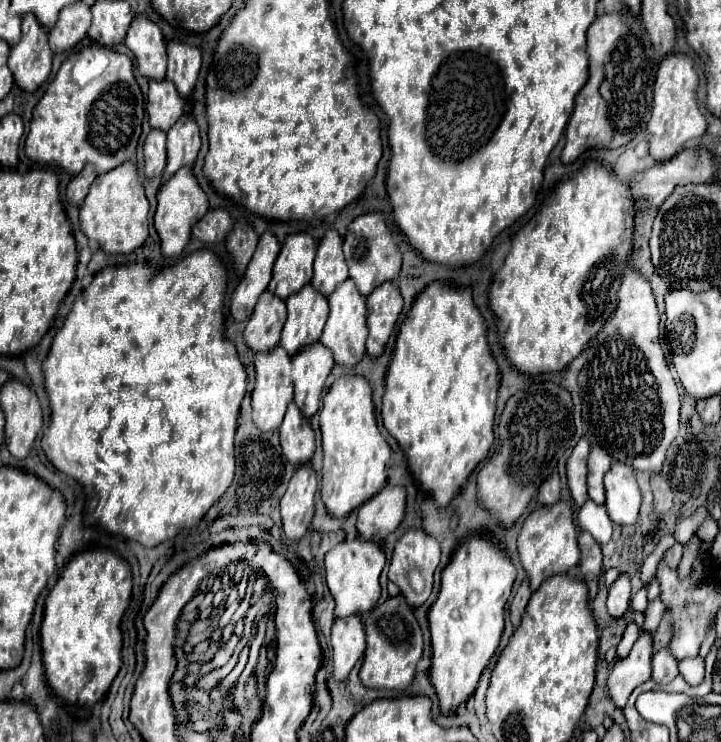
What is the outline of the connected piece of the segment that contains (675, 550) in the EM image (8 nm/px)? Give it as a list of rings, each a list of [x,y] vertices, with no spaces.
[[[680,543],[672,545],[672,547],[664,553],[664,557],[662,557],[662,561],[664,561],[670,569],[676,569],[678,563],[680,563],[680,559],[682,559],[682,545],[680,545]]]

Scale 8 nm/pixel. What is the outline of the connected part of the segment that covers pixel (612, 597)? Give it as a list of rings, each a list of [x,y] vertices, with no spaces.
[[[620,575],[616,579],[616,583],[610,587],[608,603],[606,603],[608,605],[608,613],[612,617],[622,617],[628,611],[628,607],[630,607],[630,591],[632,591],[632,587],[630,587],[628,577]]]

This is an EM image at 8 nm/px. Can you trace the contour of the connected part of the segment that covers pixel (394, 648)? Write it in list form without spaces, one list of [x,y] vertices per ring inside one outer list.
[[[402,595],[376,605],[366,623],[366,653],[360,669],[360,679],[372,689],[406,689],[416,673],[416,663],[422,657],[422,631],[412,607]]]

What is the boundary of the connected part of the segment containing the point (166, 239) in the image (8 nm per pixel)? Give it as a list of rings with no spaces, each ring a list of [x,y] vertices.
[[[180,167],[180,171],[176,171],[168,181],[162,183],[158,191],[158,209],[154,215],[154,225],[162,241],[162,253],[166,257],[176,257],[182,253],[182,249],[190,241],[190,227],[198,219],[202,219],[206,211],[208,211],[208,197],[200,189],[190,167]]]

